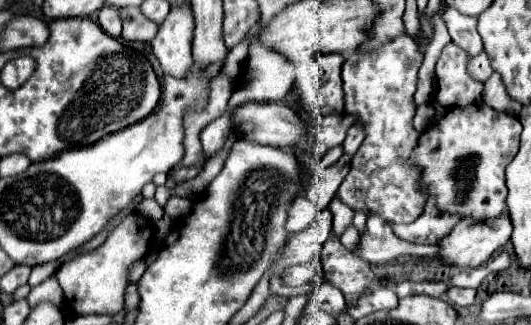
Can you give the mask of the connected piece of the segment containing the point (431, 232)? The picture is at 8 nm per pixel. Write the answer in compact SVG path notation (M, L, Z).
M428 198L424 212L418 220L414 220L408 226L392 226L394 234L402 240L408 240L412 244L440 244L448 232L458 224L462 216L456 212L442 212L436 208L436 198Z

